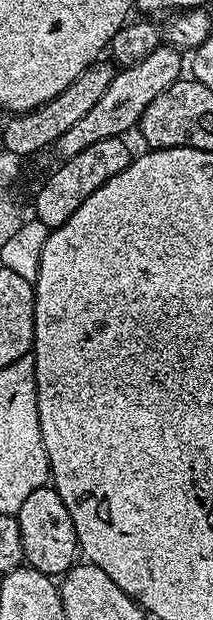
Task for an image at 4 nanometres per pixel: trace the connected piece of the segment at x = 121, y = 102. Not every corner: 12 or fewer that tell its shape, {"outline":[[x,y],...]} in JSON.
{"outline":[[160,46],[120,67],[109,90],[49,149],[62,162],[126,137],[153,98],[184,75]]}

